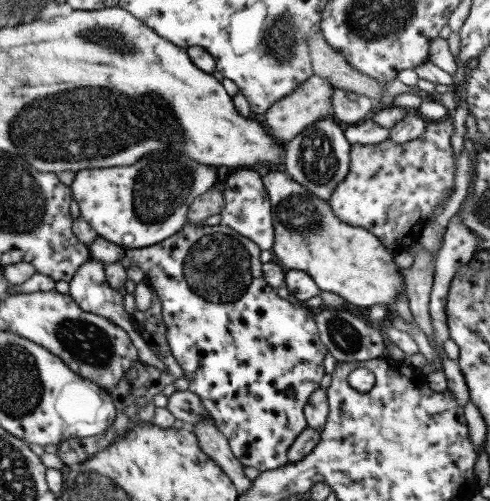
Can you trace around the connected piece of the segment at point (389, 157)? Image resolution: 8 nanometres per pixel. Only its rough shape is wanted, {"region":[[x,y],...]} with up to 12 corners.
{"region":[[453,117],[352,146],[328,202],[391,252],[453,193]]}

